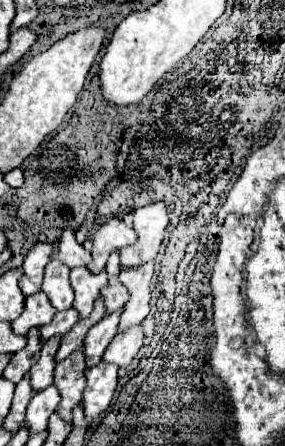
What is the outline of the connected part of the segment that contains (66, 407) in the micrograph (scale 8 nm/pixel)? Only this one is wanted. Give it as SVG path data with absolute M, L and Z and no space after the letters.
M76 350L66 360L58 362L54 370L54 384L58 386L60 396L62 396L62 402L58 404L56 412L66 422L72 422L72 408L82 400L84 370L86 370L84 360L86 360L84 350Z

